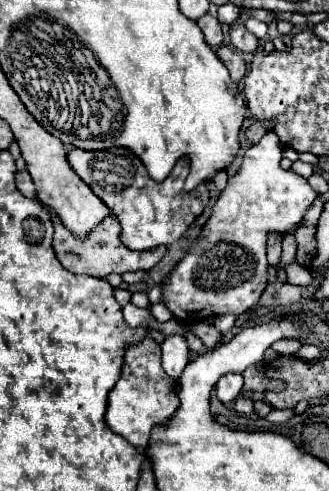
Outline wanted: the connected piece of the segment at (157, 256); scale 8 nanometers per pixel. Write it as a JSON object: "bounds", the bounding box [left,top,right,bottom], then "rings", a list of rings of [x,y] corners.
{"bounds":[50,211,166,277],"rings":[[[50,211],[52,215],[52,223],[54,223],[54,251],[56,257],[60,259],[62,267],[68,269],[70,273],[78,273],[78,275],[90,275],[90,277],[106,277],[110,273],[126,273],[126,271],[148,271],[152,269],[166,253],[166,247],[154,247],[148,251],[130,251],[128,247],[124,247],[120,243],[120,223],[114,215],[102,219],[96,225],[96,231],[92,231],[92,235],[88,235],[88,239],[76,239],[62,223],[60,217]]]}

